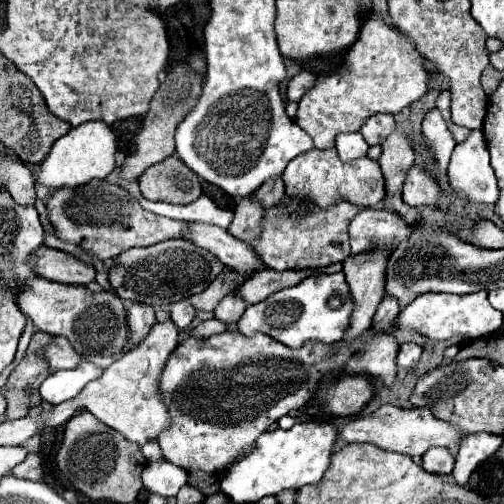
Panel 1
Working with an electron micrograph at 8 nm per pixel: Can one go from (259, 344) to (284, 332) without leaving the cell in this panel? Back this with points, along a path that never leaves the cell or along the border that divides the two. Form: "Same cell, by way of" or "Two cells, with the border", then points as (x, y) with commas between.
Two cells, with the border (237, 330), (247, 338), (252, 338), (258, 333), (266, 334), (291, 348), (300, 348), (304, 343), (311, 340), (331, 344), (343, 341)

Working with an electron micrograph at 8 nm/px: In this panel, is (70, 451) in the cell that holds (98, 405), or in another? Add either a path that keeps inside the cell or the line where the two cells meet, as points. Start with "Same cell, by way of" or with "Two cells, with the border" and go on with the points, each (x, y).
Two cells, with the border (63, 426), (77, 412), (86, 410), (102, 421), (102, 423), (105, 423), (107, 427), (111, 427), (114, 431), (121, 433), (130, 443), (138, 445)

